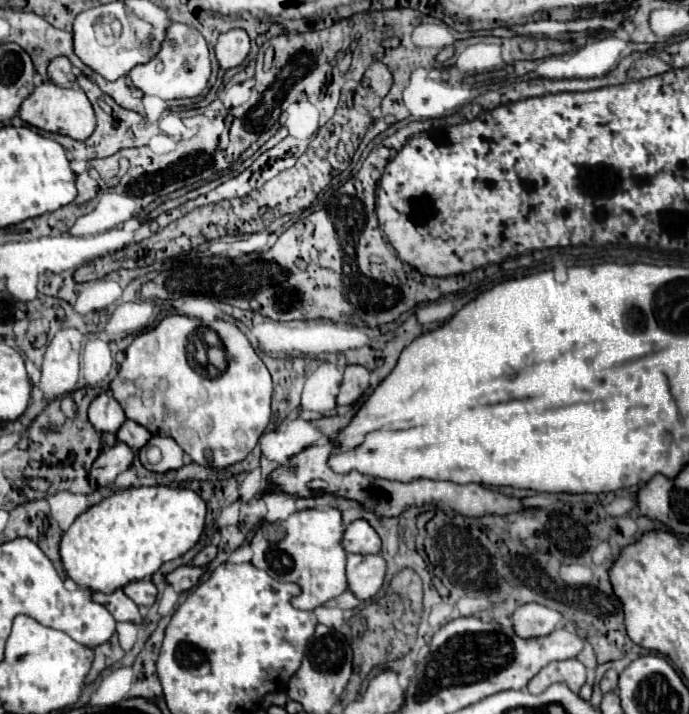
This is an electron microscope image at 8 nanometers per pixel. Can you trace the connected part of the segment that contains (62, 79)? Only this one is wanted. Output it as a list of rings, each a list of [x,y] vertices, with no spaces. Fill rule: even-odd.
[[[58,56],[50,62],[48,66],[48,78],[54,80],[56,84],[60,86],[70,86],[70,88],[76,88],[76,80],[74,80],[74,74],[72,74],[72,64],[66,56]]]

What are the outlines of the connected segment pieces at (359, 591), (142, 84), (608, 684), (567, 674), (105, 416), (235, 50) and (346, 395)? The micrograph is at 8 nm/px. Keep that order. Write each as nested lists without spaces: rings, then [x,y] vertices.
[[[348,554],[346,562],[346,582],[348,590],[358,598],[358,600],[368,600],[372,598],[386,574],[386,564],[380,554]]]
[[[172,24],[168,30],[168,42],[162,44],[162,50],[156,54],[156,58],[150,60],[150,64],[134,68],[130,78],[144,94],[154,94],[162,100],[200,96],[210,78],[210,58],[204,36],[186,24]]]
[[[610,668],[610,670],[606,670],[606,674],[600,680],[600,690],[602,690],[602,694],[606,694],[606,692],[614,692],[616,688],[618,688],[618,672],[614,668]]]
[[[576,658],[564,660],[564,662],[550,662],[546,668],[542,668],[530,682],[528,682],[528,692],[538,694],[544,692],[550,684],[562,682],[566,684],[572,692],[580,692],[582,684],[586,682],[586,668],[582,662]]]
[[[104,392],[92,400],[92,404],[88,408],[88,418],[96,430],[112,432],[112,434],[126,422],[126,414],[124,414],[122,406],[108,392]]]
[[[234,28],[234,30],[228,30],[224,34],[220,34],[216,46],[216,58],[218,58],[218,64],[228,70],[228,68],[234,68],[234,66],[240,66],[242,60],[248,56],[250,52],[250,38],[246,34],[246,30],[240,30],[240,28]]]
[[[346,366],[338,394],[338,404],[354,404],[370,384],[370,372],[364,366]]]

